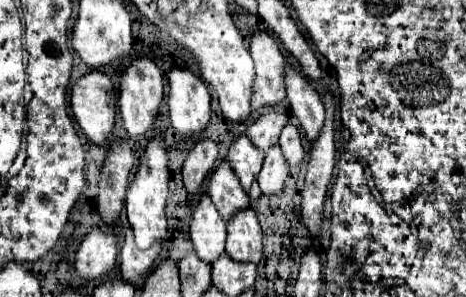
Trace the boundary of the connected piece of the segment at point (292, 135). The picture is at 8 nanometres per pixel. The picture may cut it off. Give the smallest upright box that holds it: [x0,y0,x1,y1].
[279,123,305,165]

